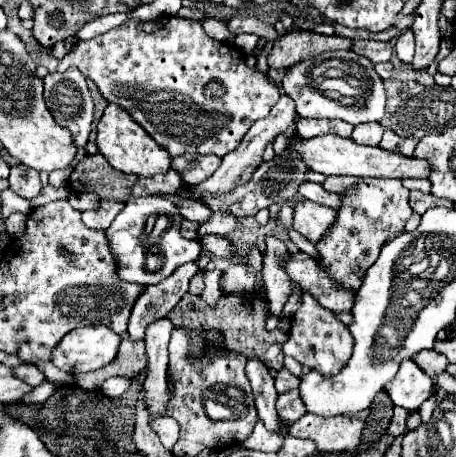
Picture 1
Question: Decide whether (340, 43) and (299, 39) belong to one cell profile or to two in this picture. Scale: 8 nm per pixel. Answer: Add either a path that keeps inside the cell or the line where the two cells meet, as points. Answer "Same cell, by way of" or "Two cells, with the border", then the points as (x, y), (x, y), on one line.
Same cell, by way of (300, 42)

